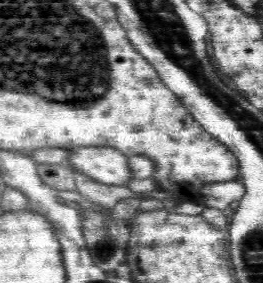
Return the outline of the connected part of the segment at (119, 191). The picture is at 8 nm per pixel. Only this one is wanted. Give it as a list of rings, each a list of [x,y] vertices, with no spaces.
[[[73,170],[73,175],[76,190],[82,195],[83,199],[96,205],[111,209],[122,199],[136,197],[136,193],[128,189],[127,186],[104,185],[77,170]]]

